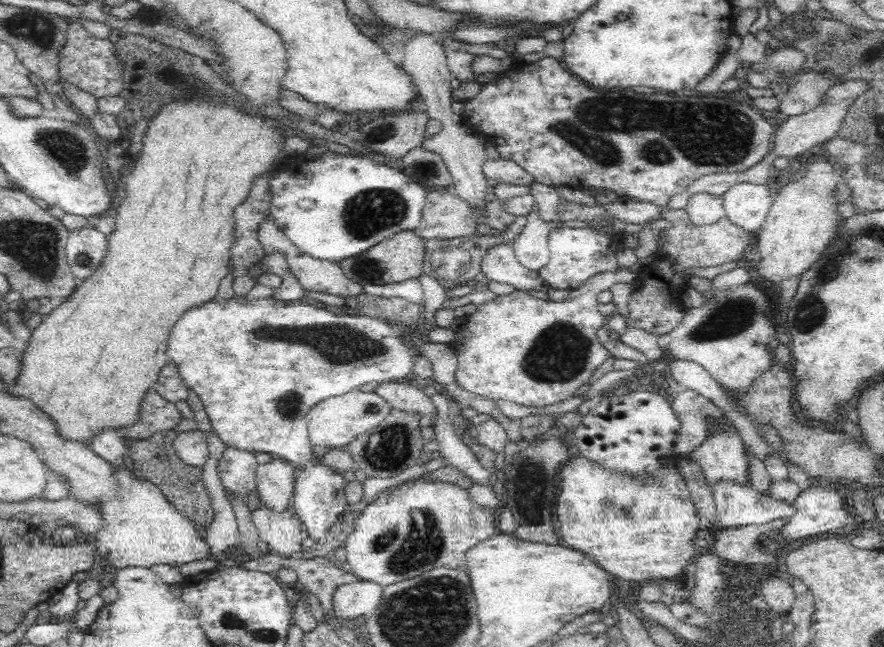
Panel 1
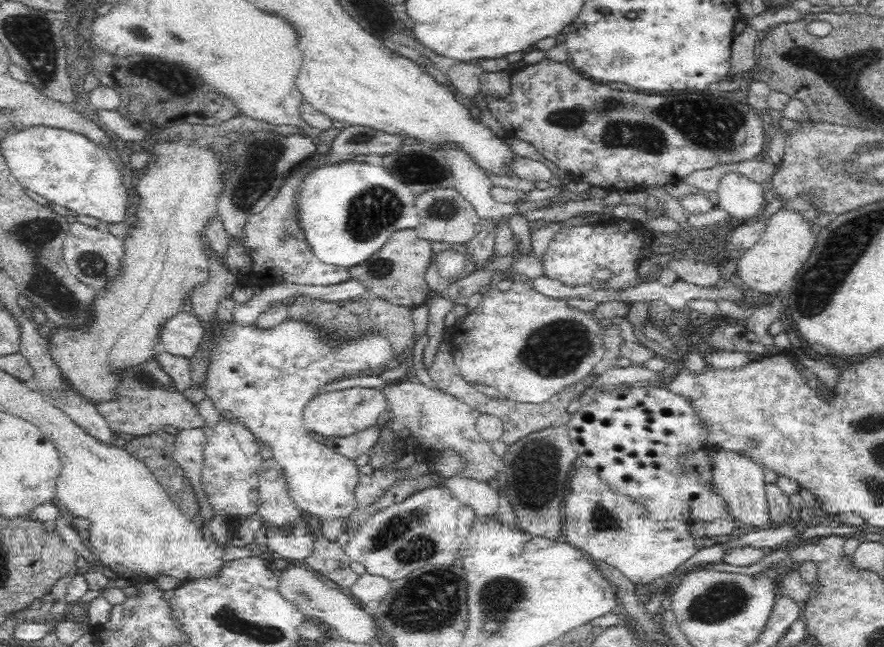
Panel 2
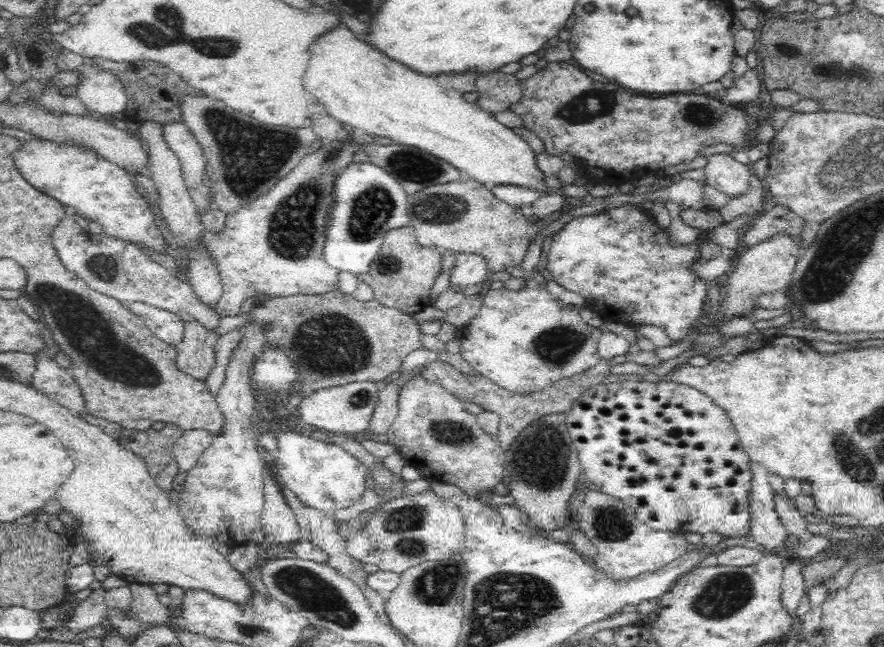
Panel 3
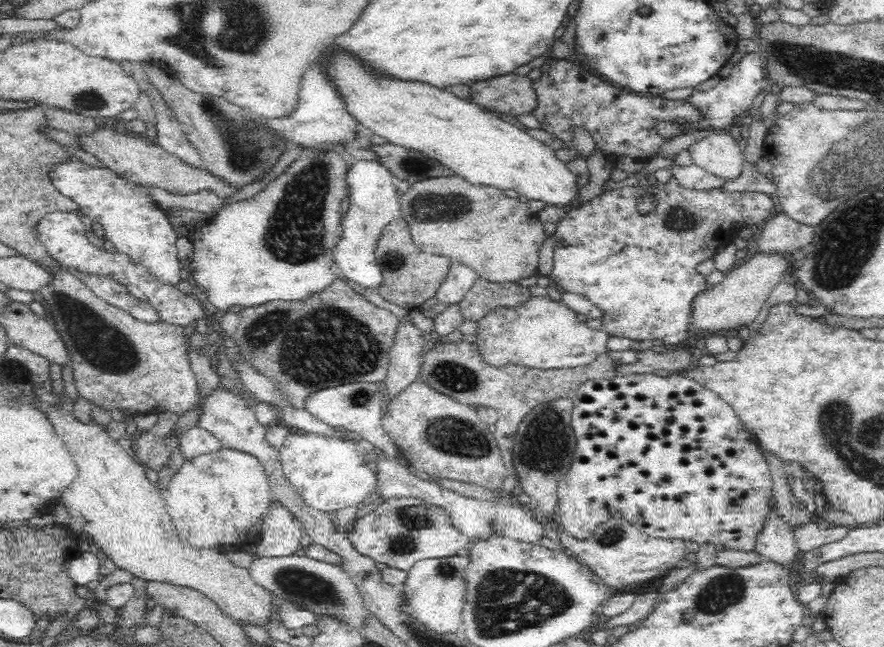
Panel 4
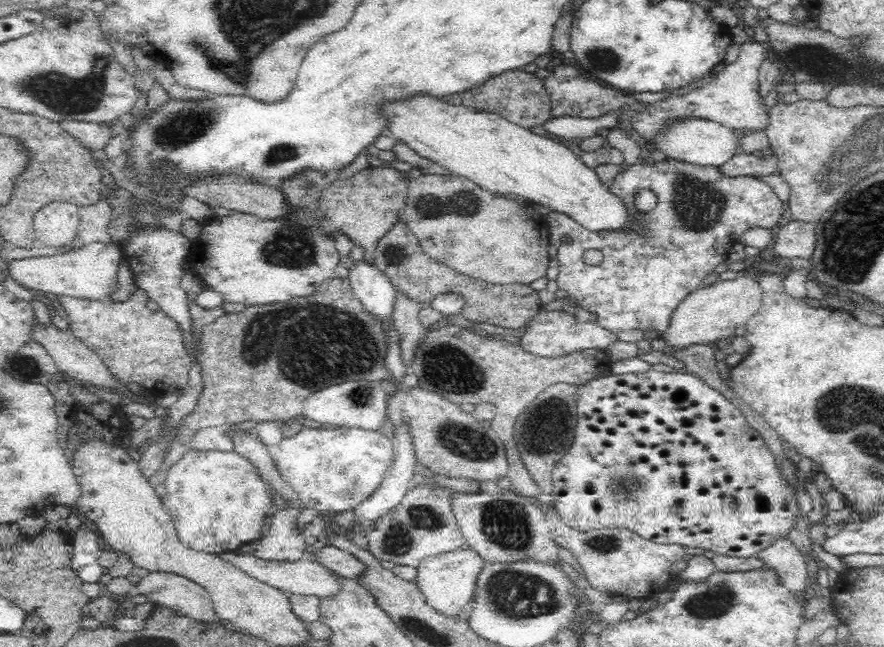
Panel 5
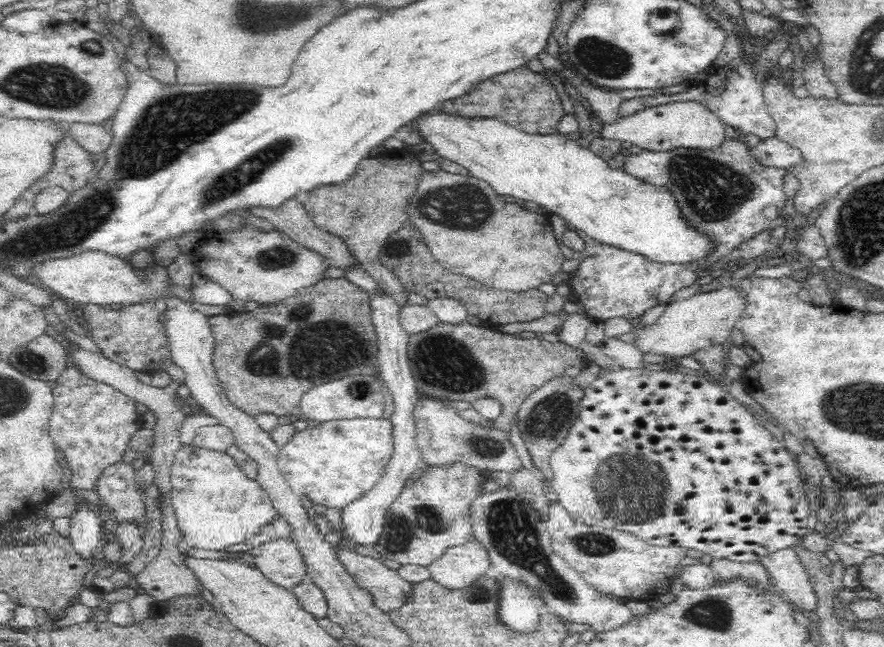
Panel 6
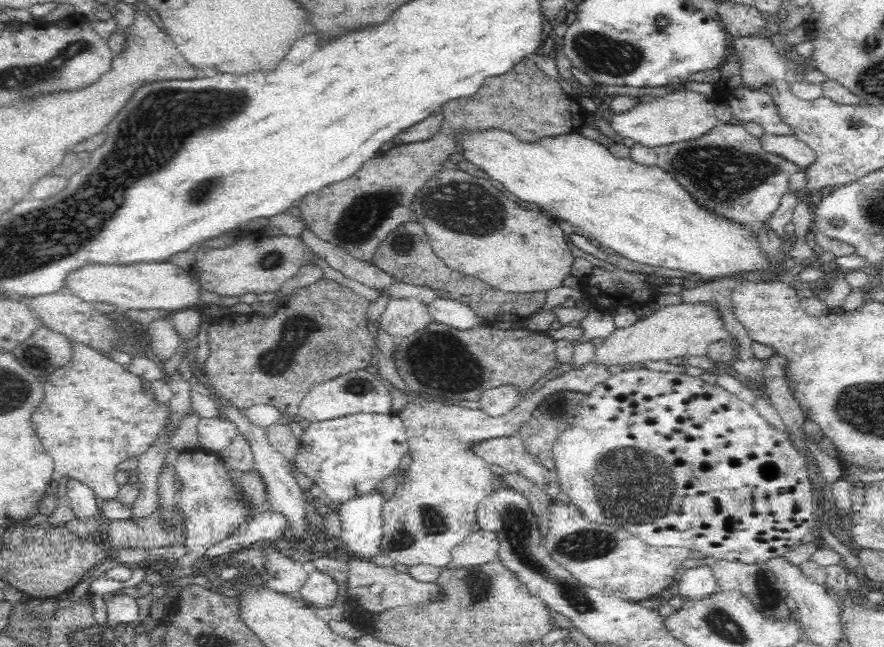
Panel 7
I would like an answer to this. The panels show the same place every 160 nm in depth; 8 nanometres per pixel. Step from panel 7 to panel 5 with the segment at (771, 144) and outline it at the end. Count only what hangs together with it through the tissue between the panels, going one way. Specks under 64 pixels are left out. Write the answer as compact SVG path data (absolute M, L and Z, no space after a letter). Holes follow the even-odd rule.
M768 145L760 151L760 156L754 156L754 153L734 154L720 169L727 176L768 176L778 173L778 155L774 153L774 149Z

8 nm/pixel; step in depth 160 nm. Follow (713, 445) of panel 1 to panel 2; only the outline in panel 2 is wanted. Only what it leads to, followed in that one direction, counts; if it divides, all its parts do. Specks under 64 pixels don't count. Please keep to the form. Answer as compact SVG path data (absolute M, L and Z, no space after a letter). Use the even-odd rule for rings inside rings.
M726 449L714 450L715 464L712 464L714 484L720 495L728 502L735 521L744 528L773 528L769 516L768 499L766 499L766 484L763 467L746 456L730 452Z

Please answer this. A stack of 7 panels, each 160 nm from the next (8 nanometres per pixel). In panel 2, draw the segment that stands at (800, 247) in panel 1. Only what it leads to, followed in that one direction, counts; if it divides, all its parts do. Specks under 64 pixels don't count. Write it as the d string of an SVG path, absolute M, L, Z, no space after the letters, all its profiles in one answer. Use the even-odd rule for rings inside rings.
M778 210L770 216L770 222L766 226L766 230L762 236L758 238L758 242L748 250L741 251L737 263L737 275L742 279L743 286L749 290L755 290L759 293L777 295L787 288L796 276L798 269L804 264L804 261L809 257L813 244L815 243L816 234L812 233L812 225L809 222L804 222L804 219L792 212L791 210Z

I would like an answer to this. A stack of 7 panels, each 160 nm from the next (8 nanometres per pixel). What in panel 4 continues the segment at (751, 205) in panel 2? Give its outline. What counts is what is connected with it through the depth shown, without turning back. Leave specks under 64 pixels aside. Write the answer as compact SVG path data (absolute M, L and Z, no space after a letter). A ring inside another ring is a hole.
M710 132L708 136L704 138L698 138L696 142L692 142L690 148L686 148L692 162L706 170L709 174L724 178L726 182L730 180L736 180L742 173L743 162L745 160L743 155L743 145L736 142L736 139L732 137L732 133L726 132Z

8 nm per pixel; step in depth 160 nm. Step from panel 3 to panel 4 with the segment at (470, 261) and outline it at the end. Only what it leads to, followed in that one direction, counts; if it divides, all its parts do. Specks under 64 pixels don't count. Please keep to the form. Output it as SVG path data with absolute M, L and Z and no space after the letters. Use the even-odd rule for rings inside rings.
M452 262L450 272L446 276L446 280L442 286L437 290L436 300L444 306L452 306L452 304L459 304L466 293L470 290L471 284L479 276L467 266L463 264Z

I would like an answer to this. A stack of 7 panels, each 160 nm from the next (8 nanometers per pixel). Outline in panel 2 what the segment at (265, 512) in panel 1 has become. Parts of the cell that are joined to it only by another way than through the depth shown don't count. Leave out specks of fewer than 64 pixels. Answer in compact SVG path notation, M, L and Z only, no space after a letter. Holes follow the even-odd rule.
M268 526L269 547L274 550L276 557L290 558L292 562L303 562L314 552L314 541L310 544L310 538L306 530L302 532L300 540L294 536L294 532L286 532Z

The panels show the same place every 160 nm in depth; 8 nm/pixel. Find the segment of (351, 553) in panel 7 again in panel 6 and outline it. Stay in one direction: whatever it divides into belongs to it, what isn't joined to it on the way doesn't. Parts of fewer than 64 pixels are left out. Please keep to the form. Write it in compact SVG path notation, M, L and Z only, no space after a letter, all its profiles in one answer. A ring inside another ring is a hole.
M368 293L371 305L371 322L374 325L377 336L377 366L380 367L382 383L390 390L394 397L395 410L391 416L394 423L392 458L388 462L384 476L368 492L365 492L358 500L354 500L342 509L341 521L344 523L344 534L348 545L360 544L360 546L376 546L380 534L384 530L386 512L392 502L398 498L406 481L421 463L421 454L415 438L414 412L421 395L417 387L407 359L407 344L409 335L399 323L399 306L392 296L383 293Z

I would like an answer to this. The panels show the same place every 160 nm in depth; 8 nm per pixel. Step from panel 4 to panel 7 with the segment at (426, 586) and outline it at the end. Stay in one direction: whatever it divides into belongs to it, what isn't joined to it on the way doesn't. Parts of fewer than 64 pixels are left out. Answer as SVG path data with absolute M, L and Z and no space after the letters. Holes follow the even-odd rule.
M474 527L452 550L452 562L446 567L467 567L487 563L498 559L500 541L494 531Z

